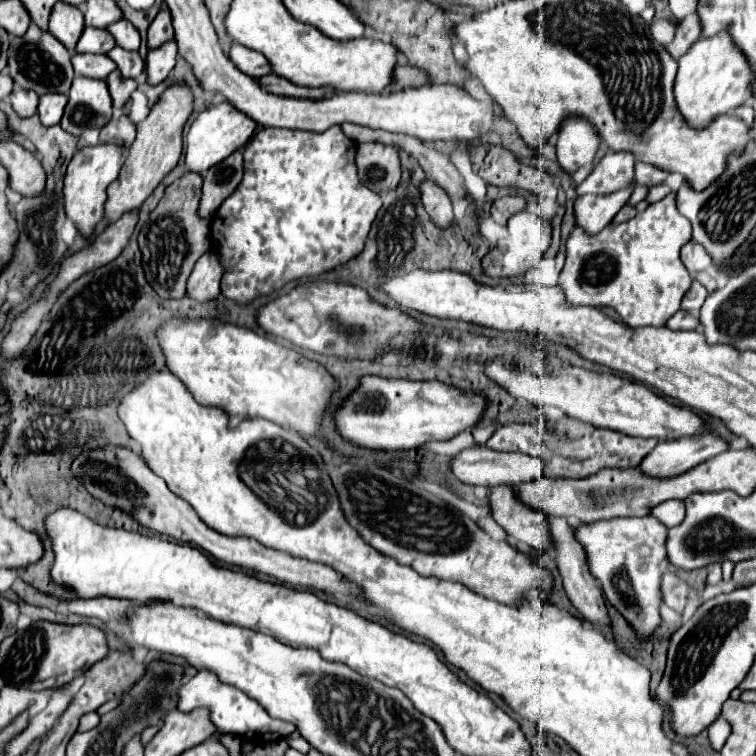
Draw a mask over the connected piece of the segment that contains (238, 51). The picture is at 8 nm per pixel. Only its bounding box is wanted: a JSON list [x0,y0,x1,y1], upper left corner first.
[228,44,270,78]

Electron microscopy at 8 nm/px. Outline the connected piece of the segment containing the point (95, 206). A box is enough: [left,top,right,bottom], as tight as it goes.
[64,142,126,236]

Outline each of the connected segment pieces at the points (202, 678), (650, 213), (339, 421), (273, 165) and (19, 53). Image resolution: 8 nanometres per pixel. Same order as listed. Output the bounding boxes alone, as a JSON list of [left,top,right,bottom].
[[178,670,294,744],[558,192,692,328],[334,376,484,450],[210,126,382,304],[8,22,74,96]]

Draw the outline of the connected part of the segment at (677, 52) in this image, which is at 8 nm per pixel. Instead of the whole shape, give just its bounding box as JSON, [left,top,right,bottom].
[666,14,702,60]

